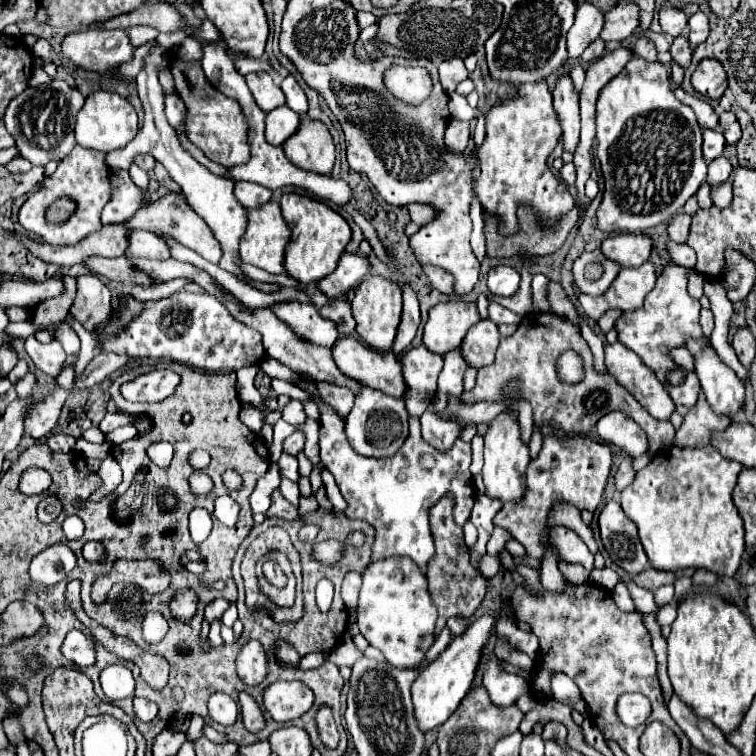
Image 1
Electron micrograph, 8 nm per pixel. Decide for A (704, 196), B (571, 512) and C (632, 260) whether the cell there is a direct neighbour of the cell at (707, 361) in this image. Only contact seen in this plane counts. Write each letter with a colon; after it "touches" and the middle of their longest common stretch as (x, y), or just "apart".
A: apart
B: apart
C: apart

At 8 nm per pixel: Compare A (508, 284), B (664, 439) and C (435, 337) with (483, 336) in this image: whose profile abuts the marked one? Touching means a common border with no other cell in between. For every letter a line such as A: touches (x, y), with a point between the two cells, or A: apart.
A: apart
B: touches (494, 356)
C: touches (467, 331)

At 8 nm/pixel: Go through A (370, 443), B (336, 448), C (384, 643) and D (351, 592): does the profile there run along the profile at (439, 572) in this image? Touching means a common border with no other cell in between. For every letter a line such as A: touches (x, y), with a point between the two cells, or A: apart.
A: apart
B: touches (430, 528)
C: touches (433, 602)
D: apart

